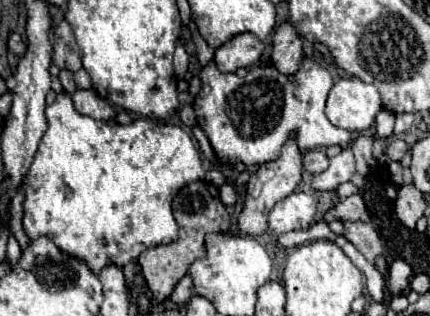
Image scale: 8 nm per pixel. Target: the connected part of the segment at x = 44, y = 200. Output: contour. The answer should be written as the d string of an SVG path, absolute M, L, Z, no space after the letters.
M65 92L47 106L45 114L49 126L25 182L23 230L29 240L47 236L57 248L85 262L93 274L99 274L109 264L123 268L135 262L143 250L177 240L179 226L173 218L171 202L183 186L205 178L199 152L187 132L179 126L155 124L143 118L127 126L115 120L99 122L79 114Z

